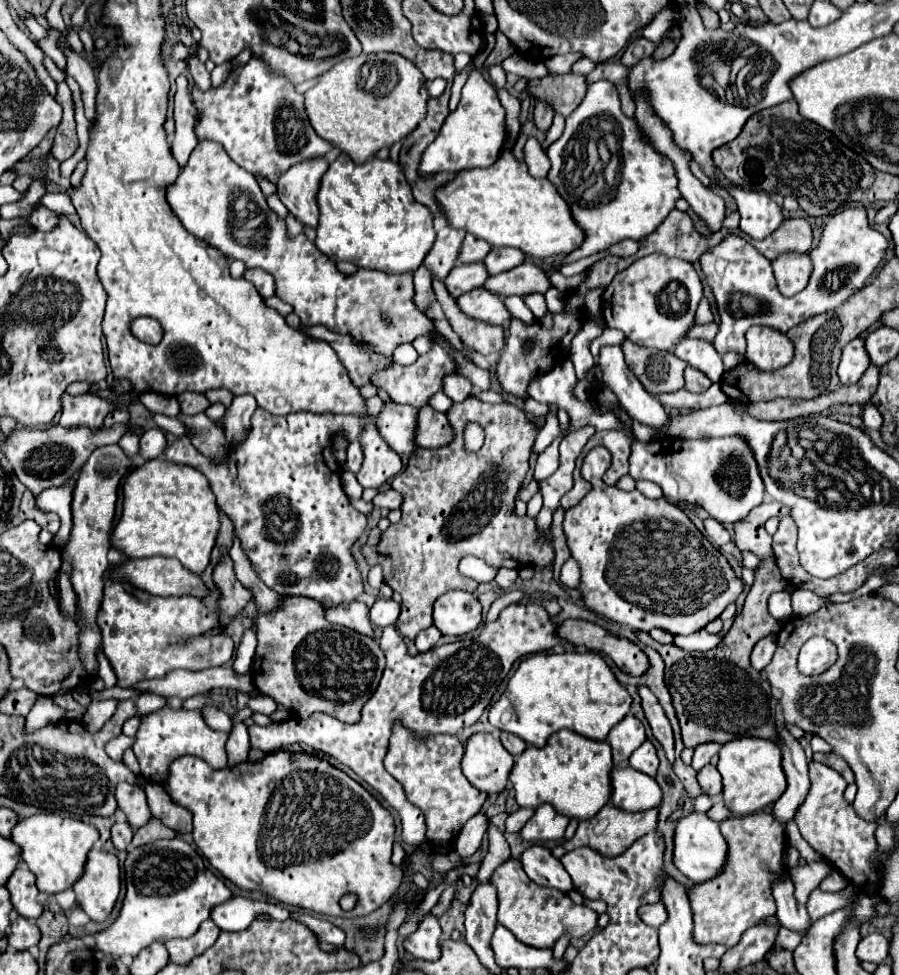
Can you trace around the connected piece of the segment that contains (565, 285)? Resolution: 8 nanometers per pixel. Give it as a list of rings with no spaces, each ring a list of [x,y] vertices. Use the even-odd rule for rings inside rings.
[[[555,271],[550,275],[552,286],[561,292],[577,288],[585,279],[585,272],[572,277],[564,277],[559,271]]]

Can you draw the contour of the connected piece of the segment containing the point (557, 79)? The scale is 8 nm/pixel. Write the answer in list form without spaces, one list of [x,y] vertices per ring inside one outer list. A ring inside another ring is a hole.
[[[566,73],[566,75],[546,75],[542,79],[532,79],[528,91],[538,99],[552,105],[560,115],[570,115],[582,101],[586,93],[586,75]]]

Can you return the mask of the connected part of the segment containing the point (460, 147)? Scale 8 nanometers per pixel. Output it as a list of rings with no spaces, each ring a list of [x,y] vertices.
[[[470,69],[456,111],[446,117],[438,137],[426,147],[418,171],[422,177],[430,177],[440,171],[458,173],[468,167],[490,167],[498,159],[504,141],[506,141],[504,107],[498,101],[496,89],[484,79],[482,69]]]

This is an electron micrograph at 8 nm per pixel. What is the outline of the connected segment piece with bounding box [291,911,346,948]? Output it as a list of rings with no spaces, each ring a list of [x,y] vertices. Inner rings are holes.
[[[299,911],[291,912],[291,918],[305,924],[319,938],[321,938],[321,940],[335,945],[338,948],[344,947],[346,939],[345,933],[338,927],[334,926],[331,922],[320,920]]]

